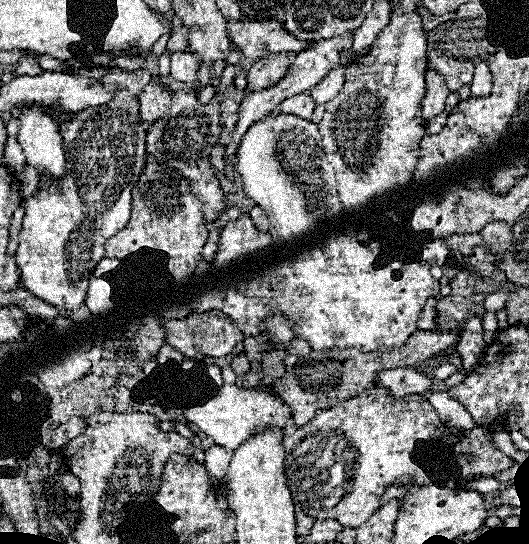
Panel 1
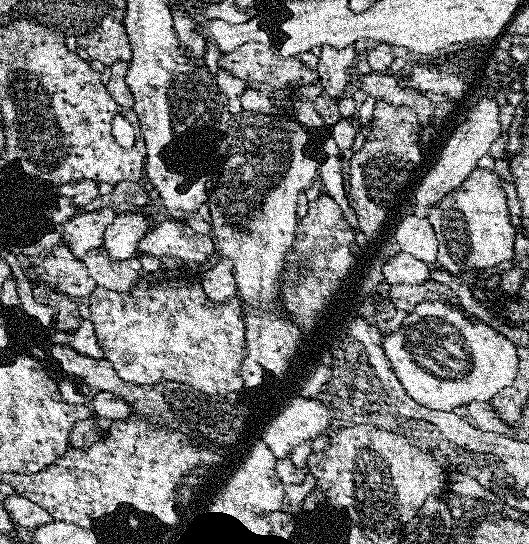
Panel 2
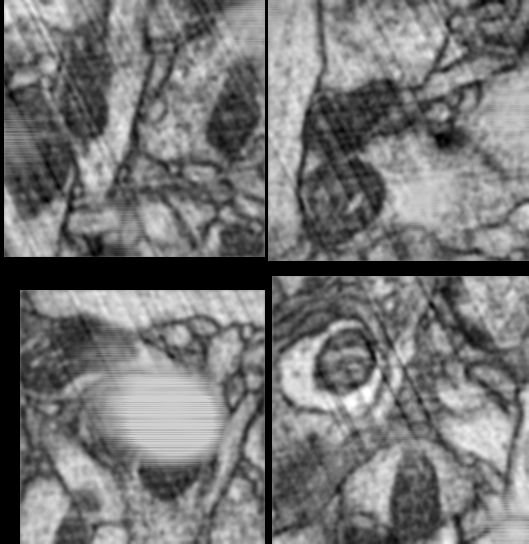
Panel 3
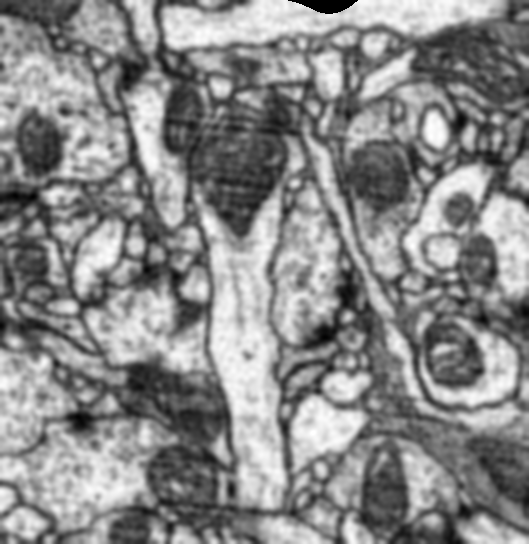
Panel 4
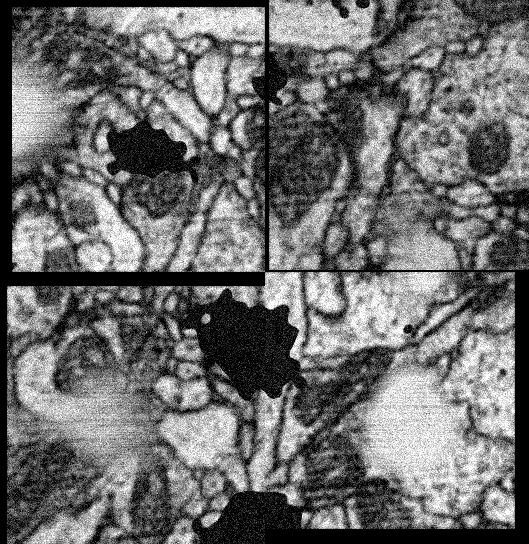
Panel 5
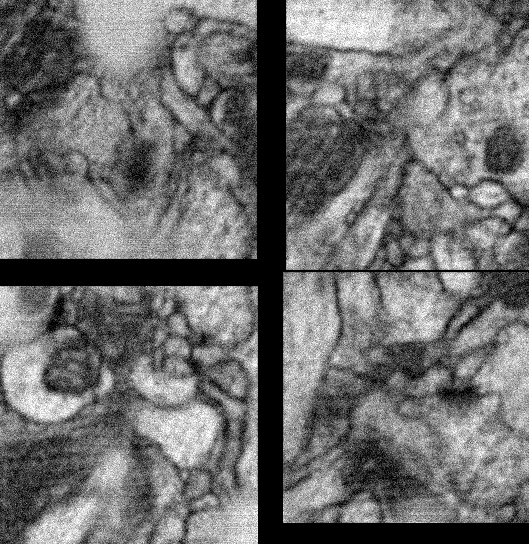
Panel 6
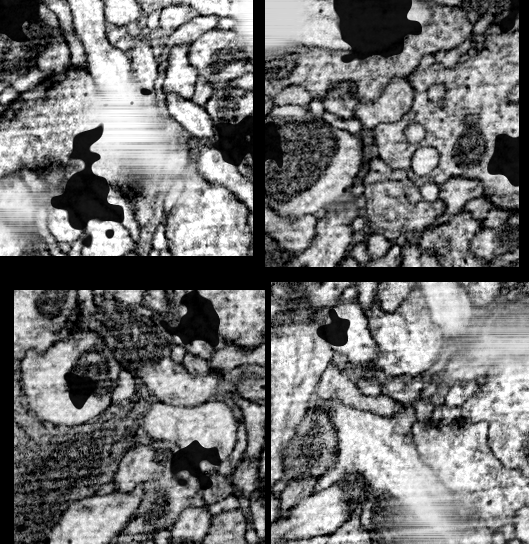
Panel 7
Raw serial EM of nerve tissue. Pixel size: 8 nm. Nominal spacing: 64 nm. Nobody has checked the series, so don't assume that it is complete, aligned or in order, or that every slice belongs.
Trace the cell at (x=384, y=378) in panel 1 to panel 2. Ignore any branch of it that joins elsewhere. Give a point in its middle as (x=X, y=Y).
(x=108, y=406)

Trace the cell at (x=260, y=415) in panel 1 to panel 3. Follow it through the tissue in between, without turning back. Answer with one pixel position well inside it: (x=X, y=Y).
(x=489, y=434)

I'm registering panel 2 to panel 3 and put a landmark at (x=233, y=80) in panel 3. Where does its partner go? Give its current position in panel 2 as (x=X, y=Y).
(x=43, y=102)

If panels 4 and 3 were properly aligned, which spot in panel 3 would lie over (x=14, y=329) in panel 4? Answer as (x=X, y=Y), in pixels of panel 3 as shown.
(x=517, y=46)

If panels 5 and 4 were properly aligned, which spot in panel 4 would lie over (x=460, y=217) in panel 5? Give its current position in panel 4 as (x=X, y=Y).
(x=72, y=219)

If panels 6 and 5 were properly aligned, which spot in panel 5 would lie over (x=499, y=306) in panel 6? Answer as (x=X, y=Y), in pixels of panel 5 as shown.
(x=466, y=312)

